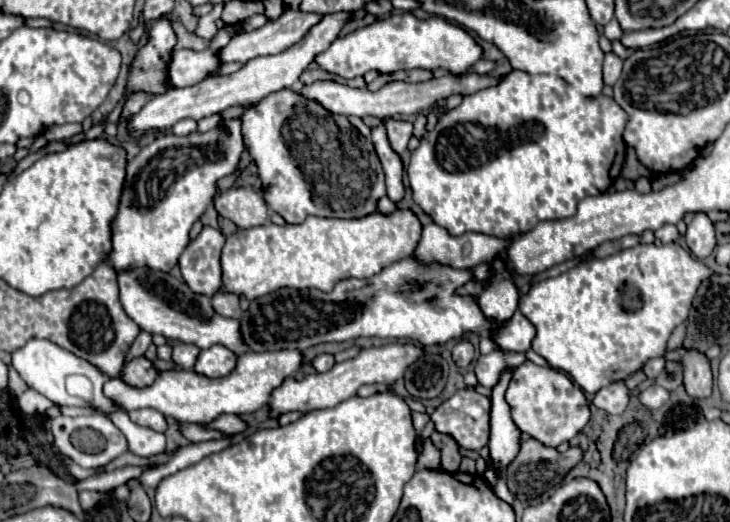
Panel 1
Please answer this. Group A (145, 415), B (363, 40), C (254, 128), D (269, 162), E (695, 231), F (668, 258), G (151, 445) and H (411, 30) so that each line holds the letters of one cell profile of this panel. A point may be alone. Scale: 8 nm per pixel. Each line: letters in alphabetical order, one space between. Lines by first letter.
A
B H
C D
E
F
G

